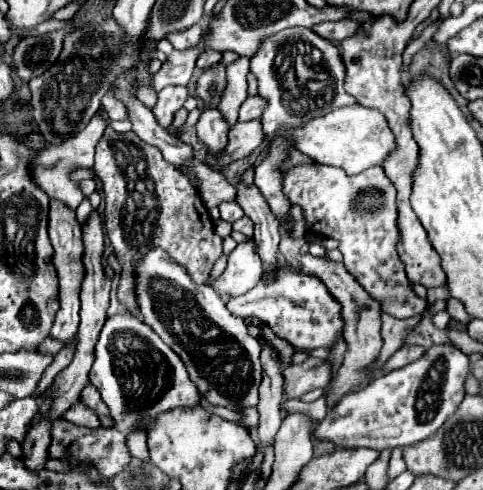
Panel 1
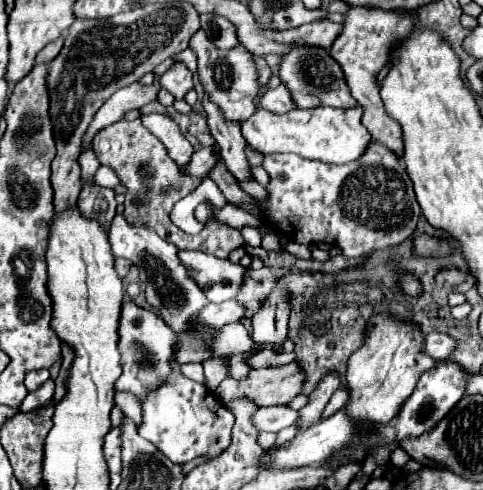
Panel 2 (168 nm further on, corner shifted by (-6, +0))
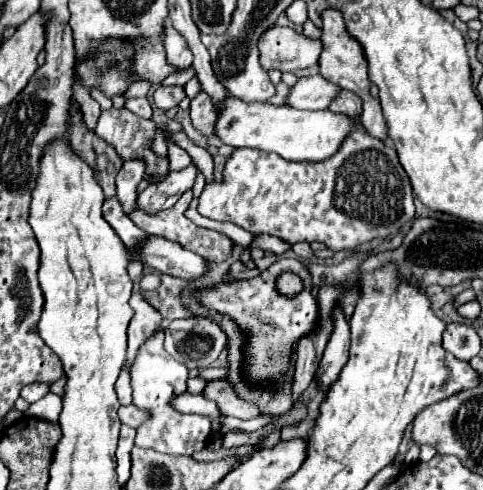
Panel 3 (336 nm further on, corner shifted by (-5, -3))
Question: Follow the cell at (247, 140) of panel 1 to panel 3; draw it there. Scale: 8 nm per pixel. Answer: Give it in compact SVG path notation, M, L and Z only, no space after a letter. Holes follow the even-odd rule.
M193 163L181 171L171 171L161 183L149 185L145 191L139 193L137 197L139 207L147 213L157 213L173 207L185 191L193 189L197 175L199 169Z

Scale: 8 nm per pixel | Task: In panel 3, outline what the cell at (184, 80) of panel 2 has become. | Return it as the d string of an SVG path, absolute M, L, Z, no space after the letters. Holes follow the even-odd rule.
M165 27L165 55L167 55L167 63L175 67L175 73L181 73L185 69L191 67L191 51L185 43L185 39L173 29L173 27Z

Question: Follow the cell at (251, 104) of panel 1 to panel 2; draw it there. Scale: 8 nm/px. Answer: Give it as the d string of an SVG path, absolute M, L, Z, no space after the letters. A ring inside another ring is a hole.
M280 84L278 88L272 88L268 90L262 98L260 98L260 108L264 110L270 110L270 112L278 112L278 114L284 114L284 112L290 112L296 108L286 84Z

